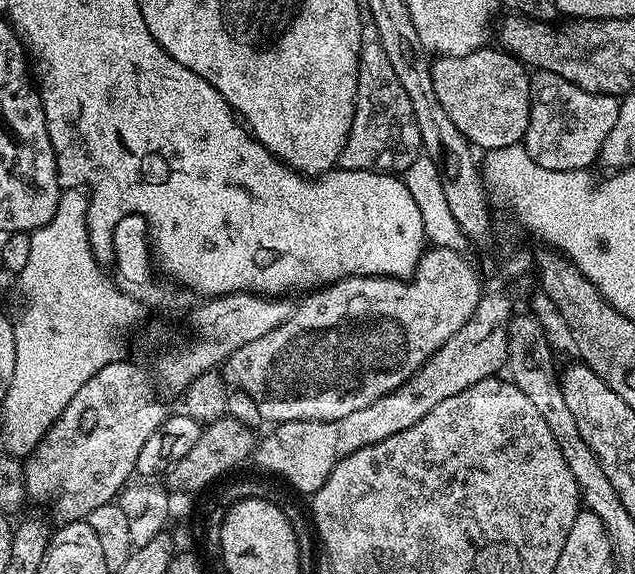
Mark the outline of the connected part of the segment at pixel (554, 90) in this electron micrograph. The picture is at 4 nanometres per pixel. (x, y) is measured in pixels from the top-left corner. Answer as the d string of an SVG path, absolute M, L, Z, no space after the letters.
M537 71L532 74L529 82L529 122L523 144L531 159L540 167L564 173L585 171L590 168L588 165L592 161L598 160L603 141L607 139L607 135L611 135L611 127L615 127L615 119L618 115L618 98L608 97L605 93L583 91L575 83L559 75Z

